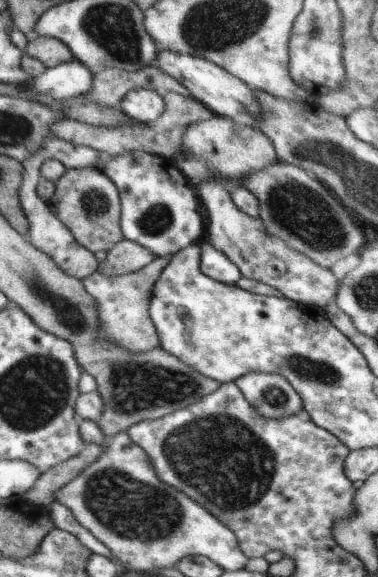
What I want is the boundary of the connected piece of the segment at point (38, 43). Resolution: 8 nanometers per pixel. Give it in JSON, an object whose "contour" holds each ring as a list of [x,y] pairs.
{"contour":[[[33,36],[24,49],[30,59],[36,60],[46,69],[62,63],[72,62],[75,58],[71,49],[60,39]]]}

